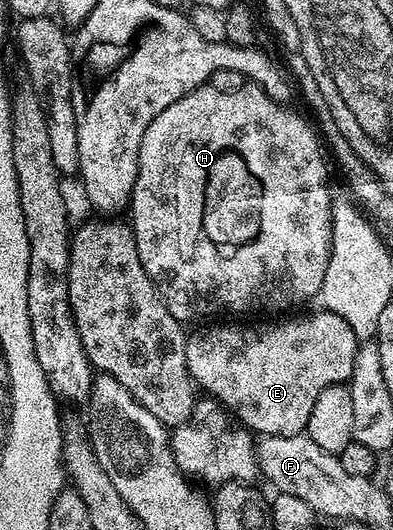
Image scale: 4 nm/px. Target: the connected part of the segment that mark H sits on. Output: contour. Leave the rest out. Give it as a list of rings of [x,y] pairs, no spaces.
[[[253,82],[243,83],[241,86],[224,88],[210,88],[211,86],[203,86],[192,90],[188,94],[184,94],[184,98],[180,98],[176,102],[172,102],[172,106],[168,106],[168,110],[160,110],[160,114],[156,114],[156,118],[152,118],[152,122],[148,126],[148,130],[144,130],[144,136],[140,142],[140,150],[138,151],[138,174],[136,182],[133,186],[133,194],[131,196],[130,211],[132,210],[132,218],[130,225],[134,232],[134,241],[137,246],[137,257],[140,258],[141,265],[144,266],[145,272],[157,287],[163,297],[165,309],[174,319],[182,322],[192,322],[194,320],[202,320],[204,318],[217,319],[220,314],[234,314],[236,312],[248,312],[256,310],[261,305],[266,312],[278,312],[292,308],[308,299],[310,301],[317,297],[319,288],[323,284],[325,274],[327,274],[328,257],[332,251],[332,203],[333,197],[330,196],[330,188],[326,185],[326,160],[322,157],[322,148],[318,145],[319,133],[312,127],[311,121],[306,121],[304,117],[297,116],[290,108],[285,108],[285,103],[273,100],[264,89],[259,88]]]

